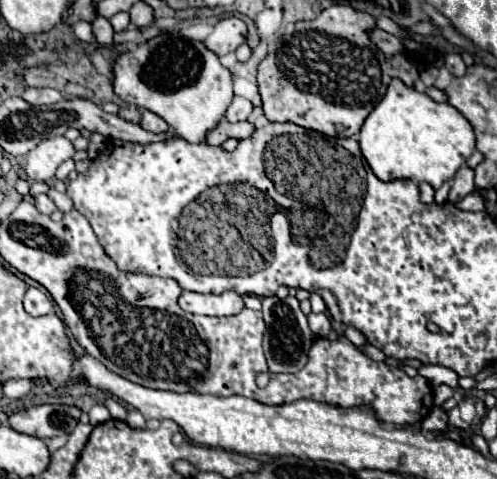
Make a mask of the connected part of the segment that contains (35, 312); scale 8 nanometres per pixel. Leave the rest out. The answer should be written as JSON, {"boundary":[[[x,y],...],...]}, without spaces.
{"boundary":[[[28,288],[26,296],[24,296],[24,308],[30,316],[46,316],[50,312],[54,312],[54,304],[48,298],[46,292],[38,290],[38,288]]]}

